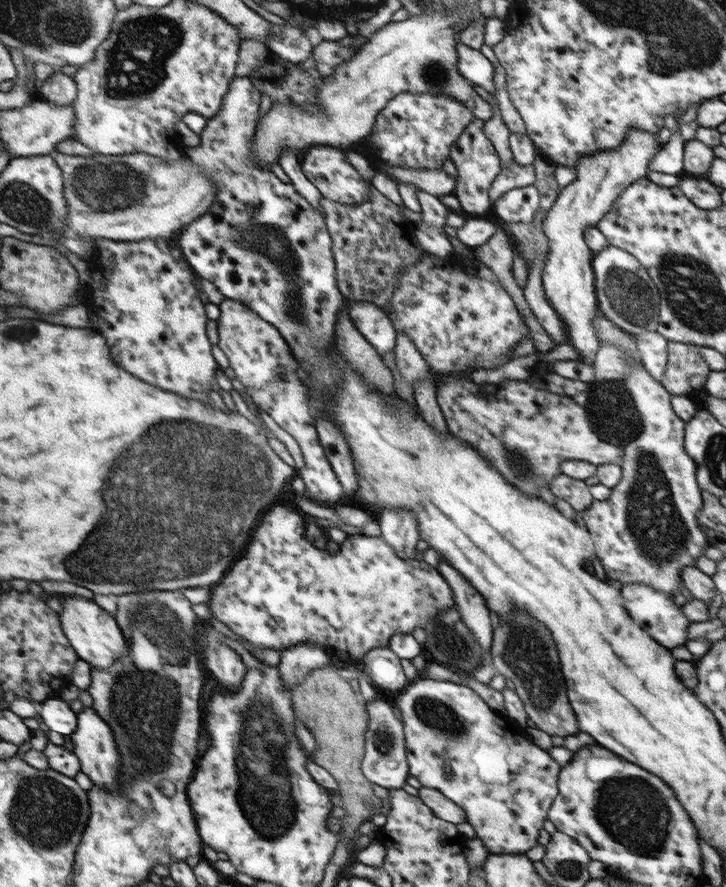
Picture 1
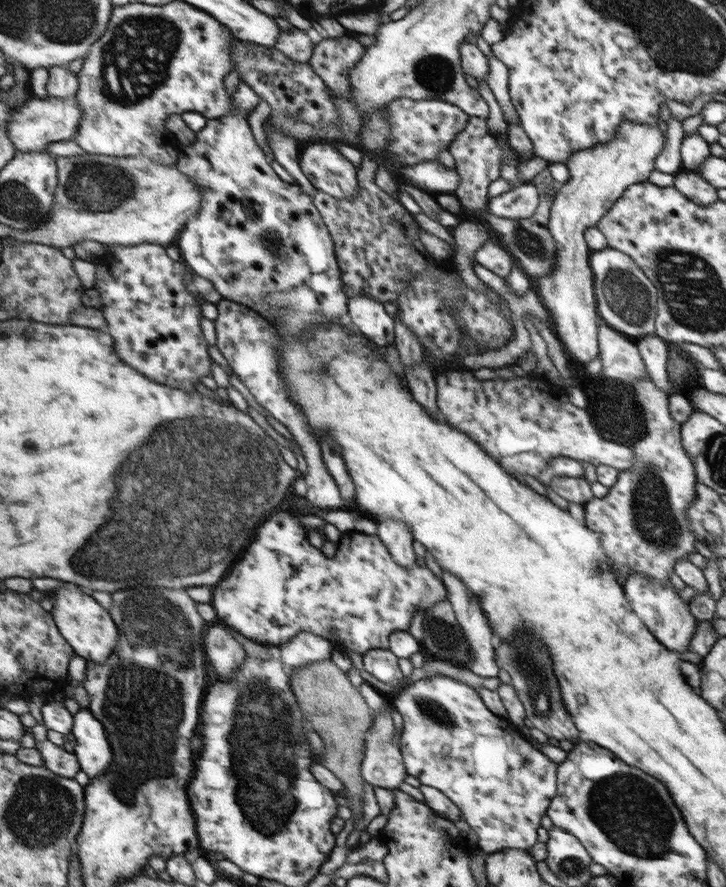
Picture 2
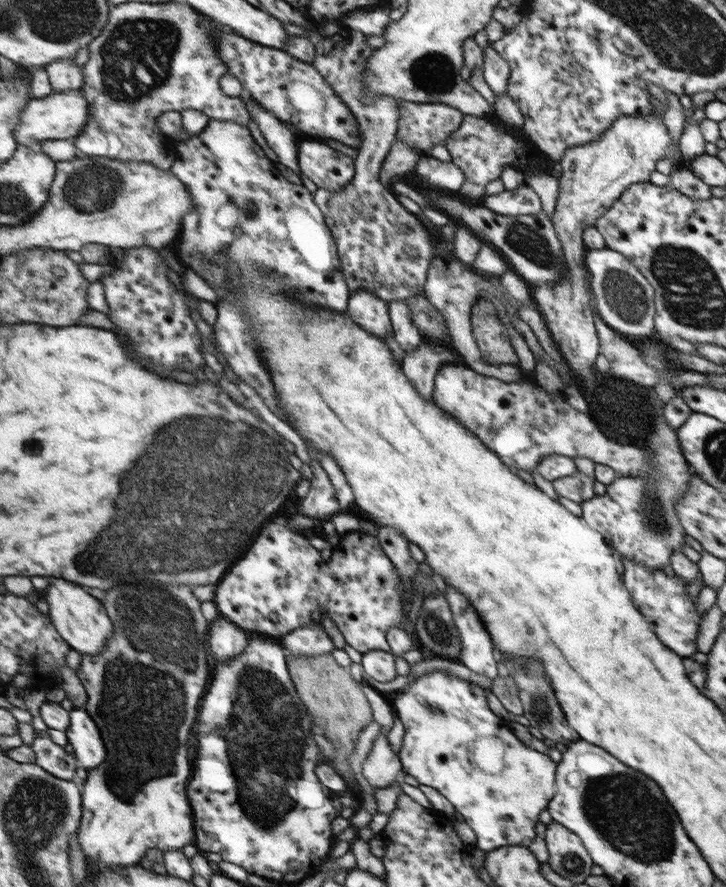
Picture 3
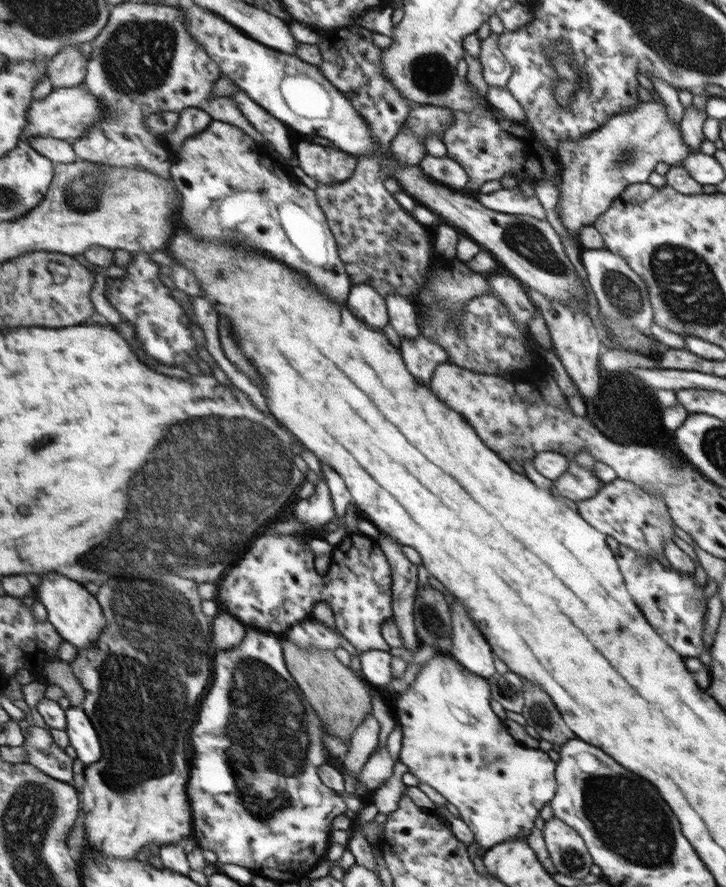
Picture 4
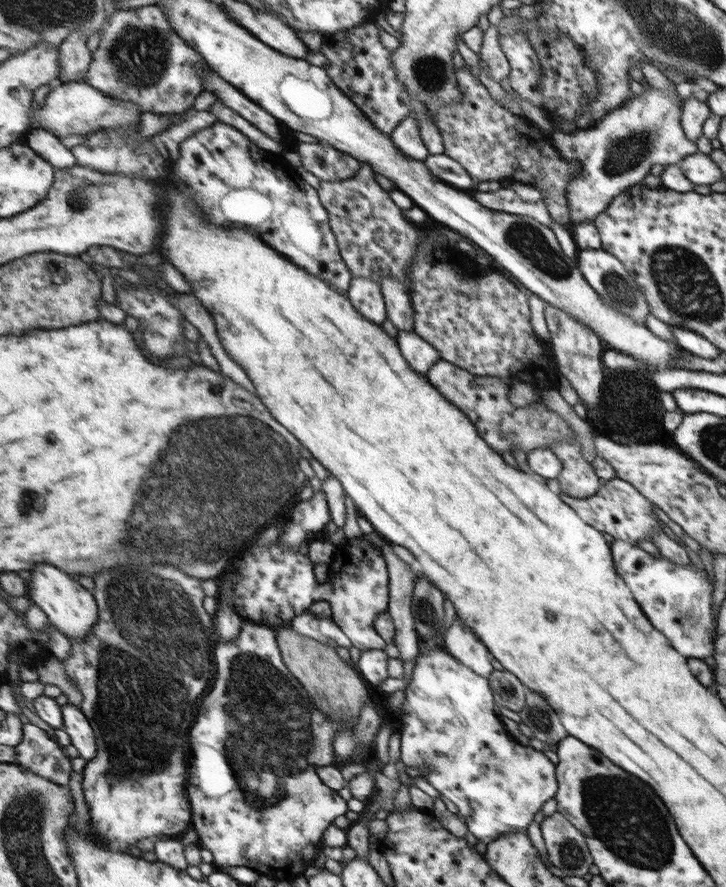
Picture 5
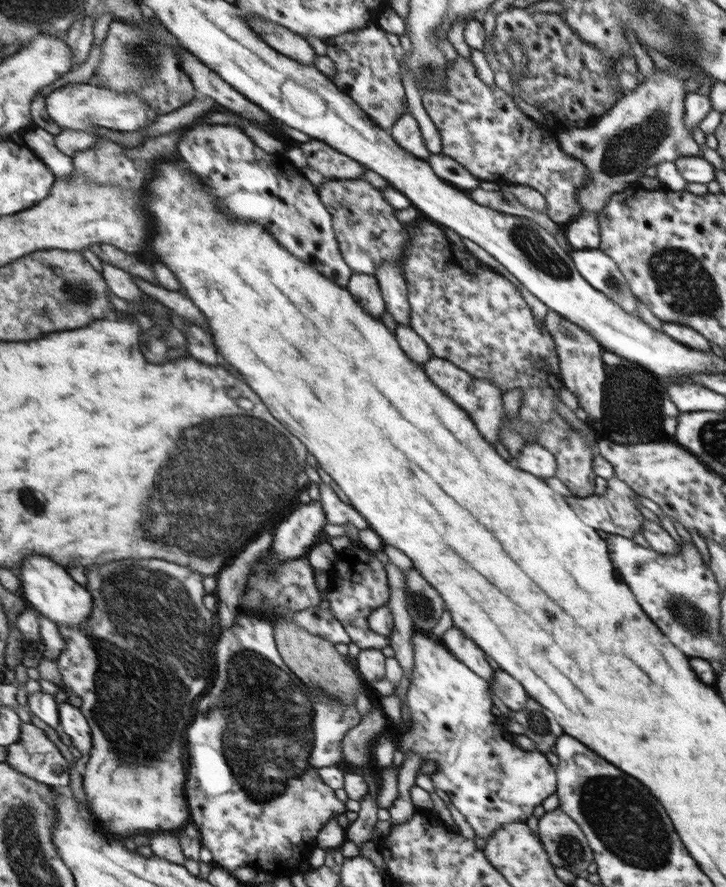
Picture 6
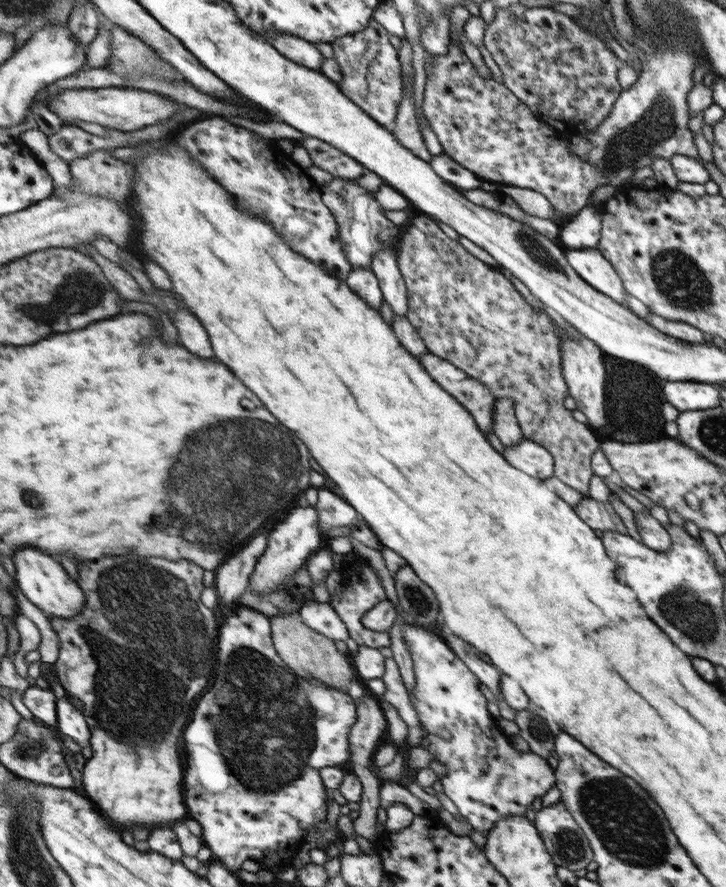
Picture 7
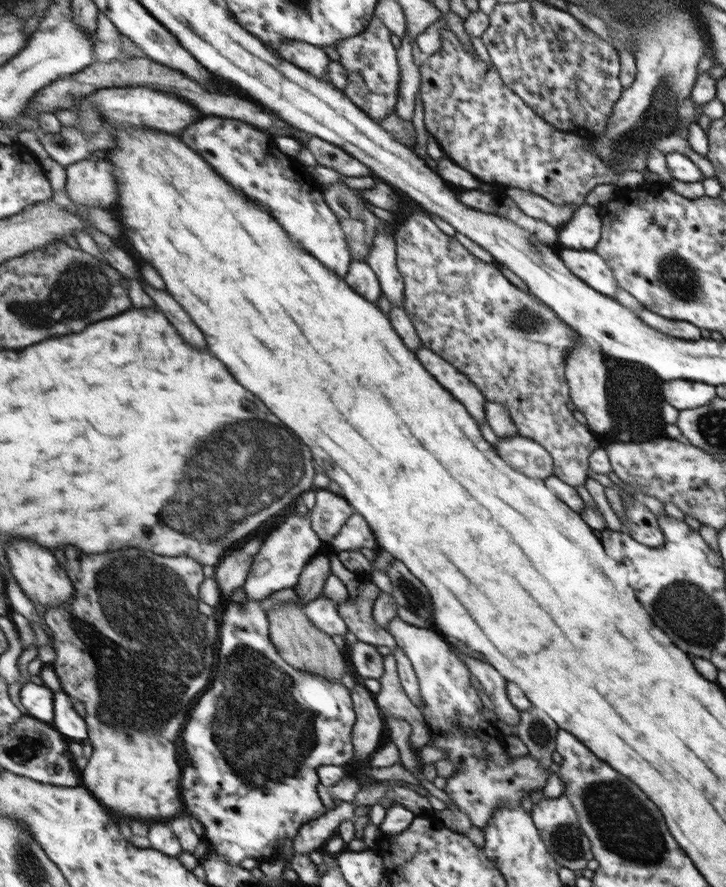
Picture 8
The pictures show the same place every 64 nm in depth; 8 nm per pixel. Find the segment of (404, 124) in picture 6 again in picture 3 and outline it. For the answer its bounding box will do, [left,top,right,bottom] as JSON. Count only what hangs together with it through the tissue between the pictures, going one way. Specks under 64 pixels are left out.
[380,140,421,189]

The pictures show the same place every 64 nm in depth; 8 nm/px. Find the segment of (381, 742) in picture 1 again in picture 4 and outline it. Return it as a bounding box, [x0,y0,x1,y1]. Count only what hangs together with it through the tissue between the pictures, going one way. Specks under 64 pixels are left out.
[355,746,396,797]

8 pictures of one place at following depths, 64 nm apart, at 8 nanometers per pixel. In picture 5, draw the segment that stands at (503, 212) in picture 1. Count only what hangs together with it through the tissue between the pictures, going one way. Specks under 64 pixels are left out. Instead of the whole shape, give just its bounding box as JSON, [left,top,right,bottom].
[475,188,552,226]

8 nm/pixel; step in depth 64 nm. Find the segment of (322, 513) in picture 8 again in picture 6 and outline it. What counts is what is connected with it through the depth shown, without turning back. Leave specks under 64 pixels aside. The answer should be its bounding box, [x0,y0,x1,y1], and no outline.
[321,483,369,530]

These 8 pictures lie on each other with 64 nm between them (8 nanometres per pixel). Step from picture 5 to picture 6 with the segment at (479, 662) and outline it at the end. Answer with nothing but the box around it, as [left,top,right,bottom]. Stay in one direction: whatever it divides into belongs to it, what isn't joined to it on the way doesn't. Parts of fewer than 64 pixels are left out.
[441,628,494,682]

